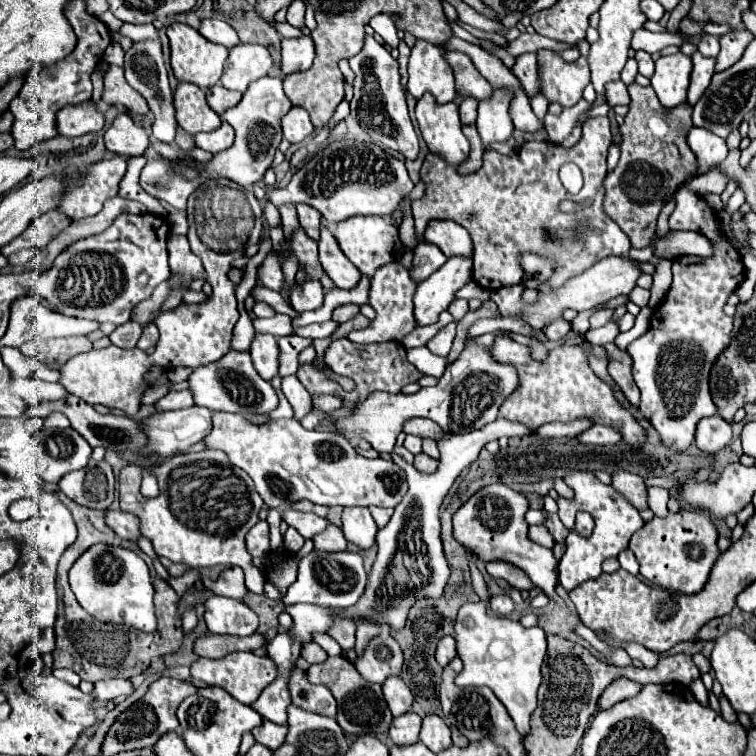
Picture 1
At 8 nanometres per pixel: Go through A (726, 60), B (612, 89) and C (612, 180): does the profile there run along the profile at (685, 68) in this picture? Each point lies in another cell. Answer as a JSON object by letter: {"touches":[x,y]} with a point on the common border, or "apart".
{"A":"apart","B":"apart","C":{"touches":[673,106]}}

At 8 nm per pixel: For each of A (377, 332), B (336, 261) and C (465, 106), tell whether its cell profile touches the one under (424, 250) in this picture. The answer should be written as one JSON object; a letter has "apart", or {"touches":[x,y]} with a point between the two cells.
{"A":{"touches":[412,277]},"B":"apart","C":"apart"}

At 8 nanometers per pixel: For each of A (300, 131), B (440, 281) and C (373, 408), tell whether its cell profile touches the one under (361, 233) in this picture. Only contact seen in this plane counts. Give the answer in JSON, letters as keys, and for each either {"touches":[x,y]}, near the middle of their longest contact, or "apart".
{"A":"apart","B":"apart","C":"apart"}

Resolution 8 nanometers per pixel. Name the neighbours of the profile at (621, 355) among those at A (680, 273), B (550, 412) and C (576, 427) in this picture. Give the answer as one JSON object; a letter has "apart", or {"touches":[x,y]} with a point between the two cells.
{"A":{"touches":[633,376]},"B":{"touches":[607,353]},"C":"apart"}

